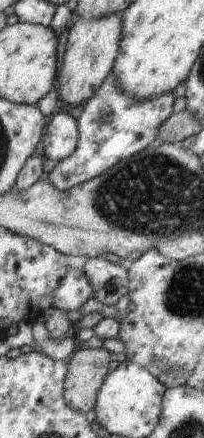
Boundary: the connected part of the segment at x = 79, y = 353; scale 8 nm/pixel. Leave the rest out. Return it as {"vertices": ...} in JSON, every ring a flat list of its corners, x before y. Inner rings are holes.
{"vertices":[[78,349,66,363,65,403,86,415,95,407,97,394,114,355,106,349]]}

